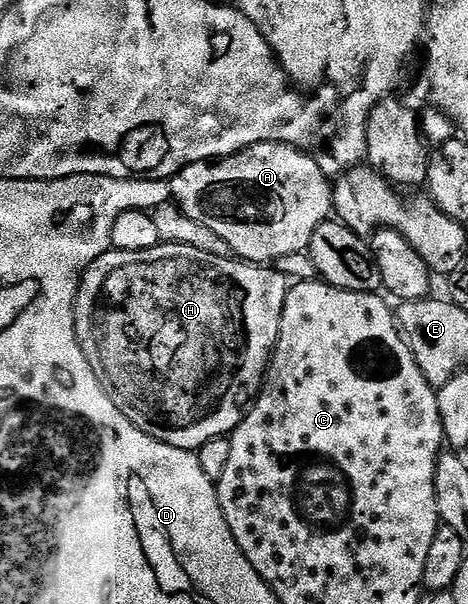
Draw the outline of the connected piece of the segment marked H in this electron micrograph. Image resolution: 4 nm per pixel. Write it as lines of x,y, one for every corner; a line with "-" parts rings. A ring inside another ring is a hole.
162,242
151,250
138,252
110,250
104,252
87,269
81,278
81,287
77,289
77,309
75,310
77,341
87,362
91,362
91,370
95,370
95,378
99,378
99,386
136,428
167,446
196,452
207,442
220,436
228,437
234,432
240,426
247,409
257,399
265,382
273,350
277,346
281,315
290,287
289,277
277,271
276,267
251,264
240,258
207,254
203,250
195,250
195,246

